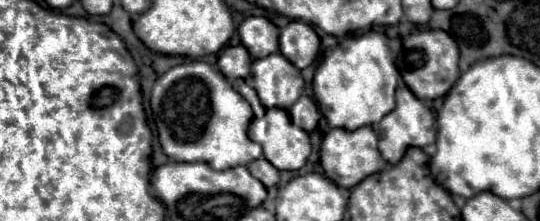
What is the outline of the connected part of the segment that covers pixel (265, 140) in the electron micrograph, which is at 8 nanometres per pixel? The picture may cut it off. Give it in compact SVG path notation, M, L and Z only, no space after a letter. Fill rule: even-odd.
M280 108L266 110L264 118L254 118L250 124L248 136L264 148L266 160L272 162L278 170L298 170L306 164L306 160L310 156L310 136L304 130L300 130L298 126L294 126L288 112L280 110Z

